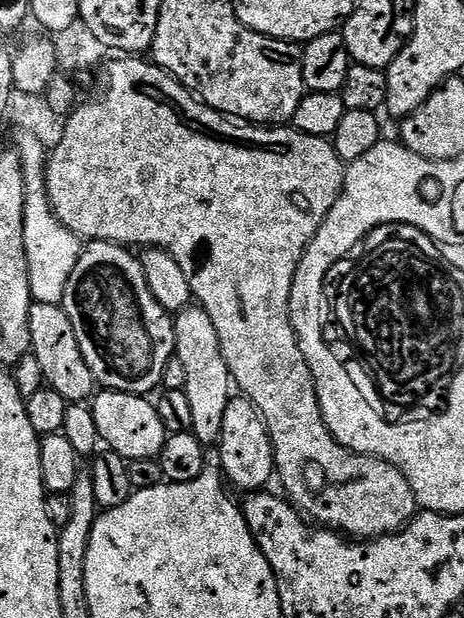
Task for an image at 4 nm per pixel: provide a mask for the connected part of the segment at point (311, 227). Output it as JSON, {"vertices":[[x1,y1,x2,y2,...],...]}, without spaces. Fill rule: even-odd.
{"vertices":[[119,56,116,62,108,61,98,71,99,83,95,86,95,95,91,99,80,101,70,118,62,123,63,135,59,143,50,147,47,156,47,198,51,202,53,212,80,239,91,242,114,242,116,246,128,248,154,248,167,250,177,264,185,272,189,280,194,301,202,306,204,312,213,320,213,328,217,328,217,340,221,344,221,352,225,356,225,364,231,373,232,383,238,393,247,398,259,410,263,423,271,437,271,447,275,449,275,469,277,478,283,481,282,493,286,495,292,506,302,512,312,523,330,528,344,536,355,540,380,538,382,534,396,534,403,529,417,513,413,488,409,488,409,480,393,464,380,458,370,458,367,454,354,454,347,450,329,432,325,420,321,416,321,408,317,400,317,388,313,376,309,372,309,364,305,364,305,356,299,347,295,329,291,323,291,289,297,268,301,264,303,254,309,248,313,236,321,228,321,224,329,216,333,204,337,204,339,193,343,191,343,175,345,163,337,156,334,145,326,138,302,134,294,128,245,128,249,130,231,130,232,123,227,120,215,122,216,115,211,107,194,97,171,77,167,71,150,61,142,62,139,56]]}

